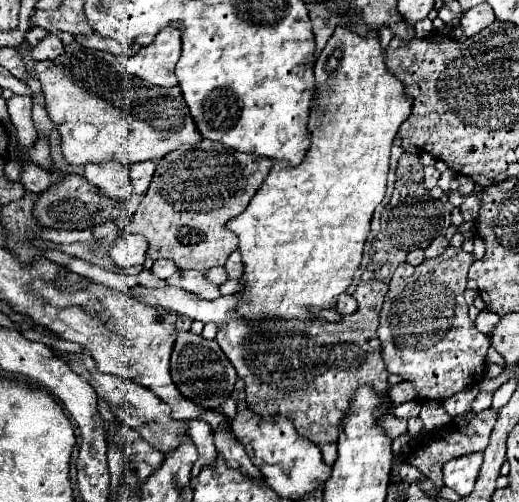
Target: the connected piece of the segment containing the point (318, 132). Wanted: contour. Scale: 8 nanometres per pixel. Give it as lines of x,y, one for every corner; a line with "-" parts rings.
338,27
322,49
314,65
314,75
318,91
310,119
310,151
298,167
270,171
250,205
226,225
238,235
238,249
246,265
242,275
246,289
240,293
238,315
250,321
266,317
306,321
314,317
306,309
310,305
334,309
336,297
346,291
354,271
360,267
372,213
386,193
392,141
412,113
412,99
404,83
388,71
376,31
362,37
346,27

